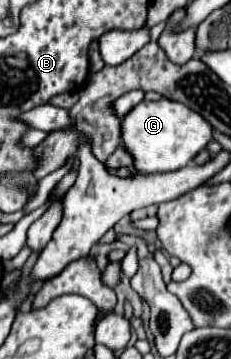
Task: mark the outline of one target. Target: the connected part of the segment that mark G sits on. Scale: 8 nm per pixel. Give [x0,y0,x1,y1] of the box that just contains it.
[121,98,213,174]

